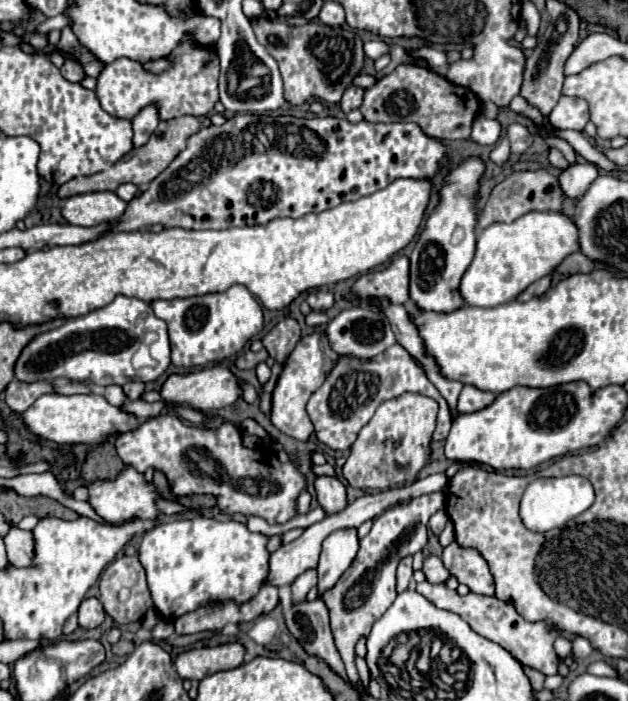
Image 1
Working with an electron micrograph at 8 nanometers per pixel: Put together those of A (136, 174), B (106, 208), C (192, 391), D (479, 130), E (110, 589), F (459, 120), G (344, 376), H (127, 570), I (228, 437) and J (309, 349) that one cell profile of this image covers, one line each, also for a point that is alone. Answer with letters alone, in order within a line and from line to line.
A
B
C
D
E H
F
G
I
J

